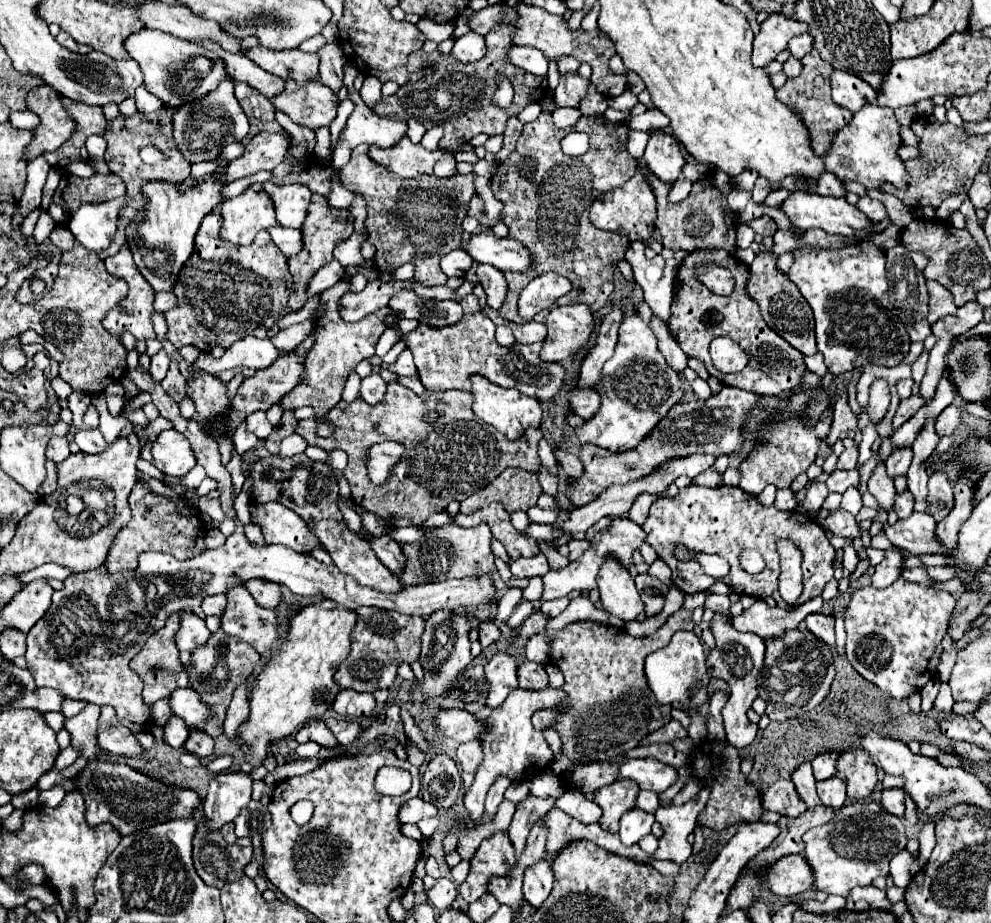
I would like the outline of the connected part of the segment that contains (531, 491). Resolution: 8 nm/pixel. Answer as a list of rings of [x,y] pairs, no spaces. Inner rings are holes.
[[[506,468],[496,480],[492,480],[480,492],[474,492],[464,502],[460,502],[462,514],[472,514],[492,502],[500,502],[508,512],[528,510],[536,506],[538,494],[542,492],[536,474],[520,470],[520,468]]]

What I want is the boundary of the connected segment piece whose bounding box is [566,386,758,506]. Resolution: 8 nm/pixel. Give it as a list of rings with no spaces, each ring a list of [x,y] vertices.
[[[724,386],[716,396],[710,400],[694,400],[694,402],[680,402],[660,424],[654,428],[652,436],[648,440],[642,440],[632,452],[614,454],[602,448],[596,448],[594,444],[586,444],[578,450],[578,458],[584,466],[584,474],[580,478],[570,478],[566,496],[574,506],[582,506],[592,502],[602,490],[606,490],[612,484],[626,484],[632,480],[640,480],[656,468],[656,464],[662,464],[664,460],[670,460],[672,456],[688,456],[688,454],[732,454],[742,446],[740,426],[748,418],[750,408],[754,406],[756,394]]]

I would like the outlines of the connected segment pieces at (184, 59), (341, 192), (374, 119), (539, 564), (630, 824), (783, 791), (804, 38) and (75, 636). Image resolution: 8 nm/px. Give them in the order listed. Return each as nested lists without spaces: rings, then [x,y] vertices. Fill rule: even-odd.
[[[142,28],[124,40],[124,48],[130,58],[138,62],[144,74],[146,90],[172,108],[208,94],[212,88],[216,88],[216,84],[220,84],[222,78],[228,78],[228,74],[224,72],[224,64],[220,64],[220,60],[216,60],[212,52],[168,32]]]
[[[334,182],[326,200],[328,200],[328,206],[332,206],[332,208],[346,208],[346,204],[352,202],[352,192],[344,190],[338,182]]]
[[[351,63],[344,65],[344,78],[343,84],[348,89],[348,96],[352,98],[354,102],[354,112],[350,114],[348,122],[346,122],[346,128],[342,130],[340,134],[340,140],[338,140],[338,146],[334,148],[334,154],[332,154],[332,168],[334,170],[340,170],[344,166],[344,148],[356,148],[358,144],[368,144],[368,146],[378,146],[378,148],[392,148],[400,142],[400,138],[406,134],[408,130],[408,124],[406,120],[400,120],[396,116],[376,116],[370,112],[370,108],[362,102],[362,98],[358,91],[354,90],[354,80],[358,76],[359,70]]]
[[[536,554],[532,558],[510,560],[510,572],[512,572],[514,578],[542,576],[546,572],[546,556],[544,554]]]
[[[632,808],[620,818],[620,840],[624,846],[638,844],[638,840],[646,834],[650,834],[650,828],[654,824],[654,814],[648,814],[640,808]]]
[[[790,780],[774,782],[762,796],[762,804],[766,810],[780,812],[784,816],[796,818],[798,814],[806,812],[806,804],[800,800],[794,784]]]
[[[800,34],[788,42],[788,50],[794,58],[800,60],[804,54],[808,54],[812,50],[812,38],[808,34]]]
[[[136,366],[132,370],[126,372],[126,376],[138,386],[140,392],[148,392],[152,396],[154,406],[160,410],[160,414],[164,418],[168,418],[170,422],[174,422],[174,430],[182,432],[192,446],[192,452],[198,460],[200,466],[204,466],[206,474],[210,478],[214,478],[218,482],[218,492],[220,492],[220,500],[222,500],[222,510],[226,514],[226,518],[232,518],[236,522],[236,532],[232,536],[228,536],[228,540],[224,542],[224,546],[214,548],[214,550],[204,550],[202,554],[190,558],[190,560],[176,560],[170,554],[164,552],[142,552],[140,556],[140,564],[134,572],[118,572],[118,574],[110,574],[104,566],[92,570],[92,572],[82,572],[82,574],[72,574],[64,580],[64,588],[54,592],[52,598],[52,606],[50,610],[44,614],[44,618],[40,622],[36,622],[36,626],[26,634],[26,668],[30,670],[36,686],[46,686],[46,688],[56,688],[64,698],[70,700],[82,700],[82,702],[92,702],[98,706],[112,706],[116,710],[116,718],[130,730],[140,732],[144,730],[144,726],[148,728],[148,718],[150,718],[150,706],[144,704],[142,700],[142,684],[140,684],[140,676],[136,676],[136,672],[130,670],[130,660],[140,652],[140,648],[144,646],[144,642],[148,640],[148,636],[156,630],[160,630],[166,622],[166,618],[174,612],[182,612],[182,610],[192,610],[196,616],[204,618],[202,614],[202,600],[206,596],[212,594],[224,594],[228,590],[228,578],[234,574],[242,580],[250,580],[250,578],[266,578],[278,584],[284,584],[286,588],[290,588],[290,592],[298,594],[298,596],[322,596],[322,598],[330,598],[350,610],[356,610],[358,606],[378,606],[384,610],[396,610],[402,614],[410,614],[410,616],[430,616],[436,610],[452,610],[452,608],[462,608],[462,606],[488,606],[492,600],[496,600],[496,588],[492,584],[490,576],[482,576],[482,580],[444,580],[444,582],[432,582],[432,584],[418,584],[418,586],[402,586],[400,592],[396,594],[386,594],[386,592],[378,592],[374,588],[364,588],[360,584],[356,584],[356,580],[348,574],[342,574],[334,564],[324,566],[320,562],[316,562],[312,556],[300,554],[300,552],[292,552],[292,548],[284,548],[278,544],[270,544],[270,546],[254,546],[252,542],[248,542],[246,534],[244,534],[244,526],[238,522],[236,510],[234,510],[234,498],[232,498],[232,478],[228,474],[228,470],[220,464],[220,452],[216,452],[216,444],[212,444],[212,438],[208,438],[204,432],[200,432],[200,426],[196,424],[196,420],[186,420],[180,416],[178,412],[178,404],[162,390],[162,386],[158,382],[152,380],[152,376]],[[56,614],[62,616],[62,624],[56,628]]]

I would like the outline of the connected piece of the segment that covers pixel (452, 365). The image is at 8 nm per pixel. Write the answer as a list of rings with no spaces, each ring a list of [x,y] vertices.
[[[482,312],[466,314],[458,324],[448,328],[428,328],[418,324],[414,332],[402,334],[398,340],[404,340],[406,348],[412,352],[420,382],[426,390],[472,390],[468,378],[472,374],[482,374],[502,388],[516,388],[526,396],[546,402],[558,394],[564,384],[564,366],[542,362],[538,356],[540,344],[500,346],[494,338],[494,322]]]

